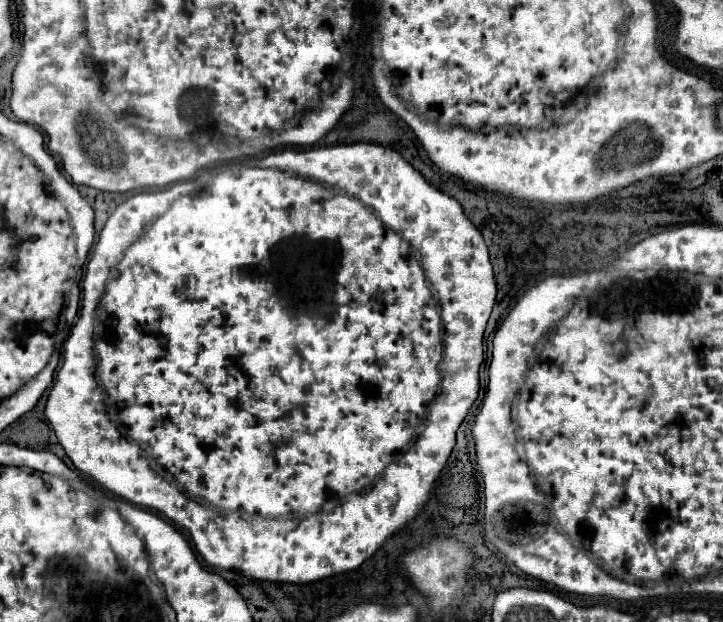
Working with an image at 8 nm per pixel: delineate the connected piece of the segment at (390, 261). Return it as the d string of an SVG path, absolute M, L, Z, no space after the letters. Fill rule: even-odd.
M371 142L335 144L335 146L319 146L319 148L309 147L312 146L294 148L281 147L273 150L266 150L258 155L246 156L236 161L217 163L215 167L199 170L190 180L179 181L163 189L140 189L127 192L128 194L133 194L133 196L115 208L115 212L109 216L105 228L103 228L103 232L101 232L101 236L99 236L99 242L97 242L95 248L93 248L91 260L89 260L87 270L85 270L85 280L83 280L81 316L77 318L75 326L71 328L71 336L69 336L67 342L65 342L63 366L61 366L61 370L57 372L57 380L55 380L53 388L51 388L49 398L47 398L47 404L45 404L45 416L47 416L47 420L51 422L51 426L53 426L55 434L57 434L59 444L65 448L67 456L71 458L73 466L75 466L79 472L91 476L95 482L99 482L103 488L107 488L109 492L117 494L119 498L123 498L123 500L127 500L127 502L133 502L133 504L137 504L137 506L143 506L143 508L157 510L157 512L161 512L167 520L171 520L175 526L179 526L179 528L183 528L183 530L189 530L191 540L193 540L193 544L195 544L195 550L199 552L199 556L201 556L209 566L213 566L213 568L223 568L223 570L239 570L239 572L243 572L247 578L255 578L255 580L265 580L265 582L291 582L291 584L309 584L309 582L317 582L317 580L323 580L323 578L329 578L329 576L335 576L335 574L343 574L343 572L357 570L367 558L371 558L371 556L385 544L385 540L387 540L389 536L393 536L397 530L401 530L405 524L409 524L411 520L415 520L415 518L421 514L423 506L427 504L427 500L429 500L429 496L431 496L433 484L435 484L435 480L439 478L439 474L441 474L443 466L447 464L449 454L451 454L451 450L453 450L453 446L455 446L455 432L457 432L459 424L463 422L463 418L467 416L469 408L473 406L473 402L475 402L477 396L479 396L479 368L481 368L481 364L483 364L485 360L483 349L485 324L487 324L489 316L491 316L491 310L493 310L493 304L495 304L495 296L497 296L493 266L491 266L489 252L487 252L487 246L485 246L485 240L483 240L481 232L467 220L467 216L463 214L463 208L461 208L461 204L459 204L457 200L449 198L447 194L443 194L443 192L435 190L431 184L427 184L427 180L425 180L411 164L407 164L399 152L391 150L391 148L385 148L385 146L381 146L381 144L371 144ZM335 186L339 186L341 190L345 190L345 192L351 194L351 196L357 196L359 200L363 200L363 204L361 204L359 200L347 196L347 194L341 194L340 191L336 190ZM373 208L375 208L375 212L379 214L379 218L381 218L383 222L375 216ZM389 228L395 228L395 230L403 232L403 236L407 236L407 240L411 242L411 244L415 244L415 248L419 248L419 252L423 252L423 268L427 268L427 280L431 280L431 286L435 288L435 292L439 292L439 302L443 304L441 305L441 314L439 314L439 302L433 298L433 294L431 294L431 290L429 290L429 286L427 286L427 282L425 282L425 274L423 274L423 268L421 268L421 264L419 264L419 252L417 252L415 248L411 248L411 246L401 238L401 234L397 234L397 232L393 232L393 230L389 230ZM441 318L443 320L442 326L445 329L443 340L445 352L443 352L443 344L441 344ZM91 328L93 328L93 350L97 352L97 356L95 356L95 352L93 352L93 356L91 356ZM97 368L99 368L103 392L99 392L99 386L97 386L97 382L95 382L95 370L97 370ZM429 402L433 402L433 404L431 404L431 410L429 410L429 418L427 418L425 430L421 432L421 436L417 438L417 442L411 444L411 448L401 456L401 460L391 464L391 460L395 460L395 456L397 456L399 452L403 452L403 448L413 440L415 430L419 428L419 424L421 424L423 418L425 418L425 412L427 412L427 408L429 408ZM107 404L109 404L109 410L111 410L111 414L113 414L113 418L115 418L115 424L113 424L113 422L109 420L109 416L107 416ZM381 472L383 472L383 476L379 476L375 484L373 484L371 488L367 488L367 486L375 480L375 476L381 474ZM176 482L187 492L187 494L179 488ZM331 496L347 497L343 498L344 500L341 499L341 503L338 504L333 512L319 512L323 511L322 506L325 504L325 500L329 500Z

